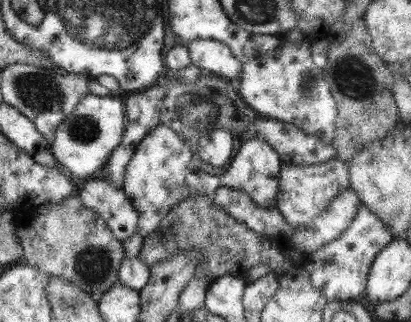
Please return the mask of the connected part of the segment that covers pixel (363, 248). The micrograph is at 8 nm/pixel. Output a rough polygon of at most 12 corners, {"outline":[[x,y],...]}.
{"outline":[[361,201],[342,235],[302,267],[328,302],[361,301],[393,239]]}

